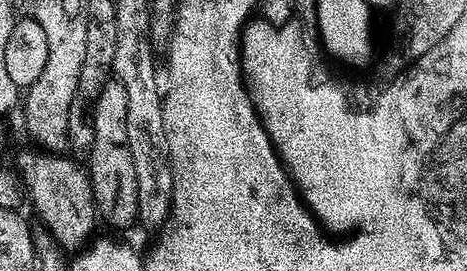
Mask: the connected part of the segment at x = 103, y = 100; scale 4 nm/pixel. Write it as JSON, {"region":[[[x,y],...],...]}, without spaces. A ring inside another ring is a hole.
{"region":[[[116,77],[102,82],[93,107],[93,145],[88,148],[87,174],[93,186],[93,201],[102,220],[113,227],[125,227],[137,219],[137,182],[131,149],[127,145],[127,89]]]}

